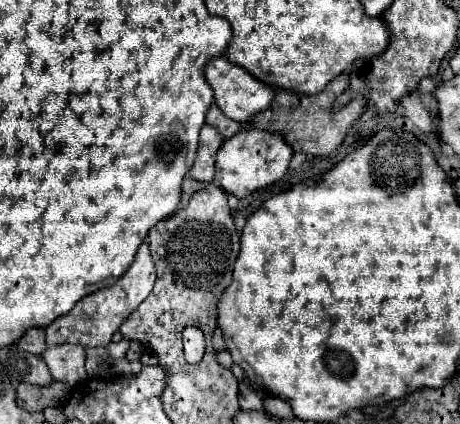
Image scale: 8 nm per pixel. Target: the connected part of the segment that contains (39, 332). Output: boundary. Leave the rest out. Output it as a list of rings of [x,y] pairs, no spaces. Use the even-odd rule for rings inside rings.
[[[28,329],[28,333],[18,341],[18,347],[34,353],[34,355],[42,355],[46,351],[46,343],[44,343],[44,329]]]

